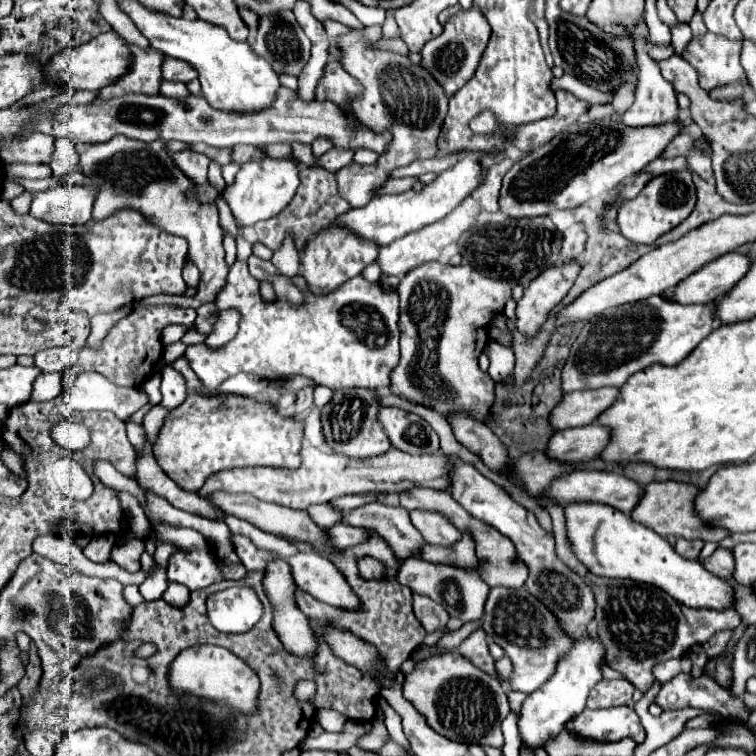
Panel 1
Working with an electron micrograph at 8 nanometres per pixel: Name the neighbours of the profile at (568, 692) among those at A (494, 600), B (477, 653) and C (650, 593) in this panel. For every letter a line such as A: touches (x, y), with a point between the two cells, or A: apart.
A: touches (554, 671)
B: apart
C: touches (603, 645)

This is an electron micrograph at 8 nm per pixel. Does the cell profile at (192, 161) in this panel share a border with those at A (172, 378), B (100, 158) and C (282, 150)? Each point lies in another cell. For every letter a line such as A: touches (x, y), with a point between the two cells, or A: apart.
A: apart
B: touches (185, 174)
C: apart

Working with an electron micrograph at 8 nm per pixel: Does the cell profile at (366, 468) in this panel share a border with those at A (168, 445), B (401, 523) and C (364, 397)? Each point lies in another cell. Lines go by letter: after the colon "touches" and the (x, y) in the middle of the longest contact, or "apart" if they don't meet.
A: touches (255, 466)
B: touches (391, 505)
C: touches (356, 457)

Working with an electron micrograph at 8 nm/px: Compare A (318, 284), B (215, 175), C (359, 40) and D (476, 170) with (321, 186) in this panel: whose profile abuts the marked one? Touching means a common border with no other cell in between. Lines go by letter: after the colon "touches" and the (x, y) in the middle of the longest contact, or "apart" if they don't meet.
A: touches (315, 233)
B: apart
C: touches (339, 192)
D: touches (341, 214)

